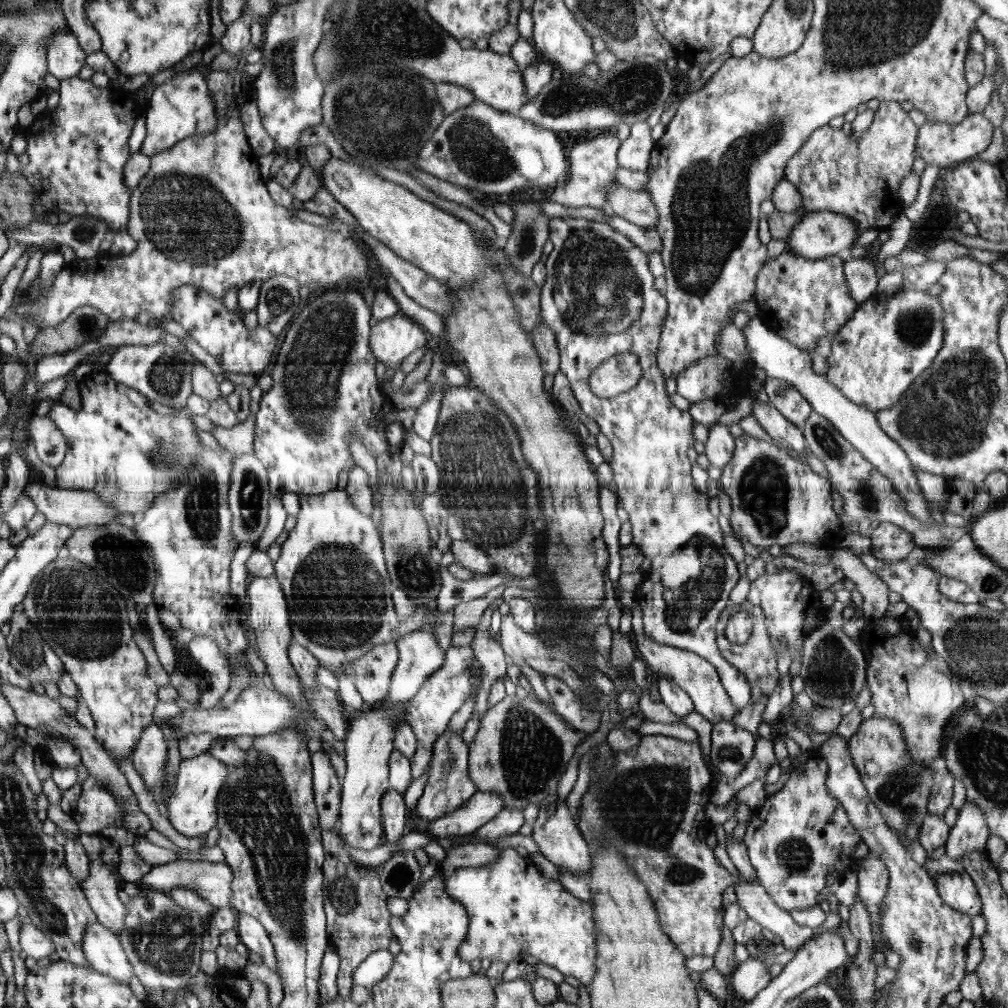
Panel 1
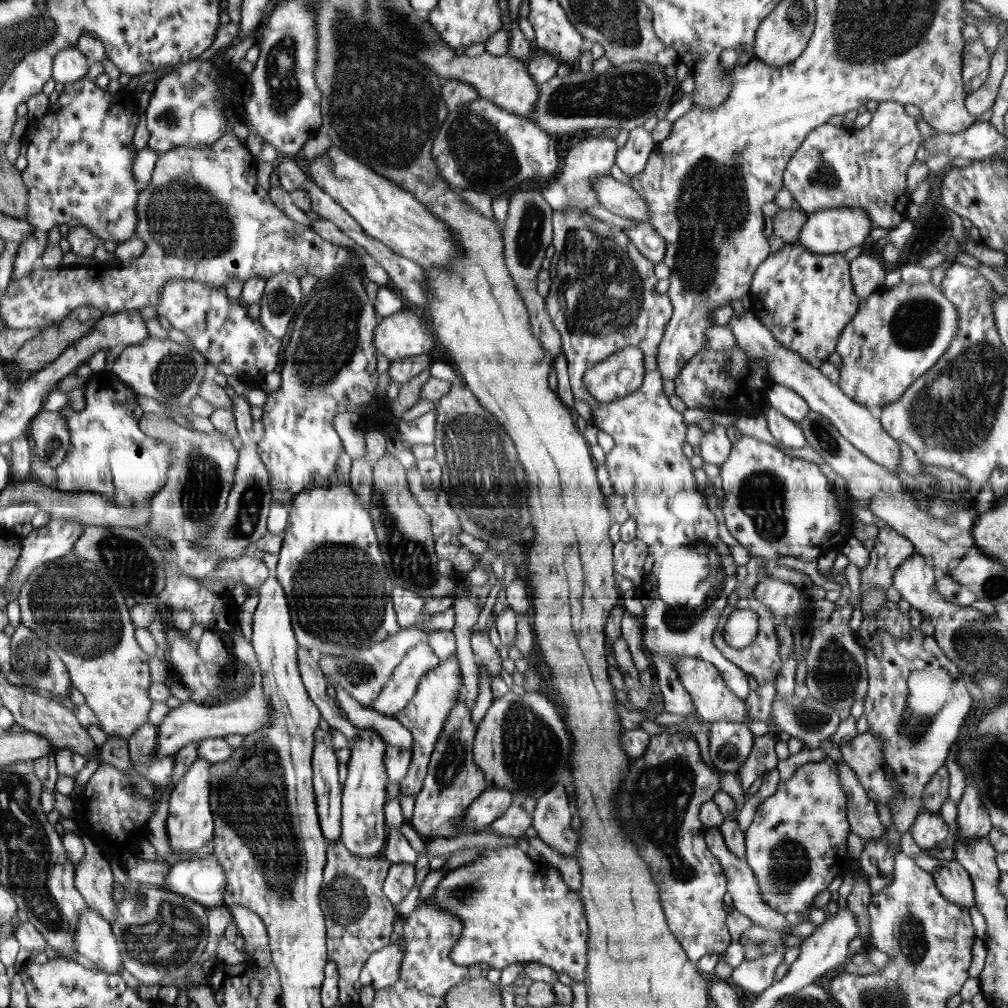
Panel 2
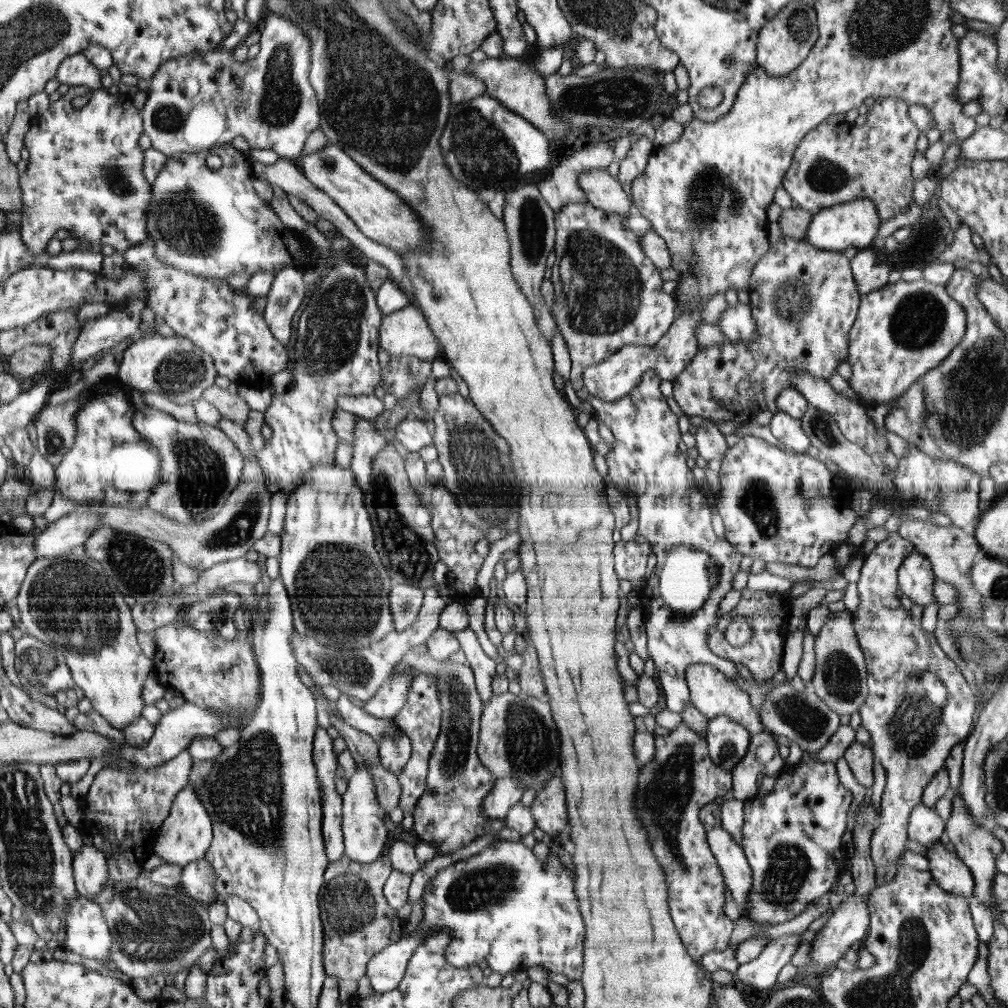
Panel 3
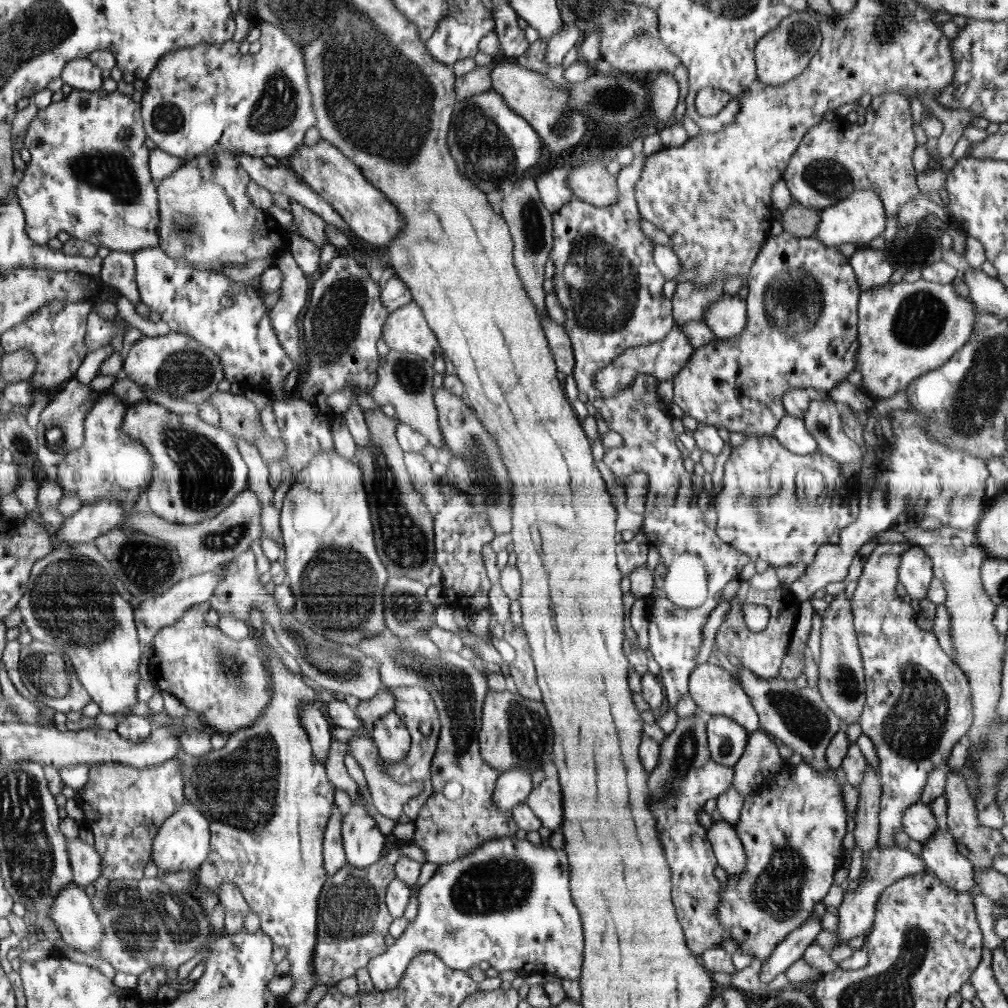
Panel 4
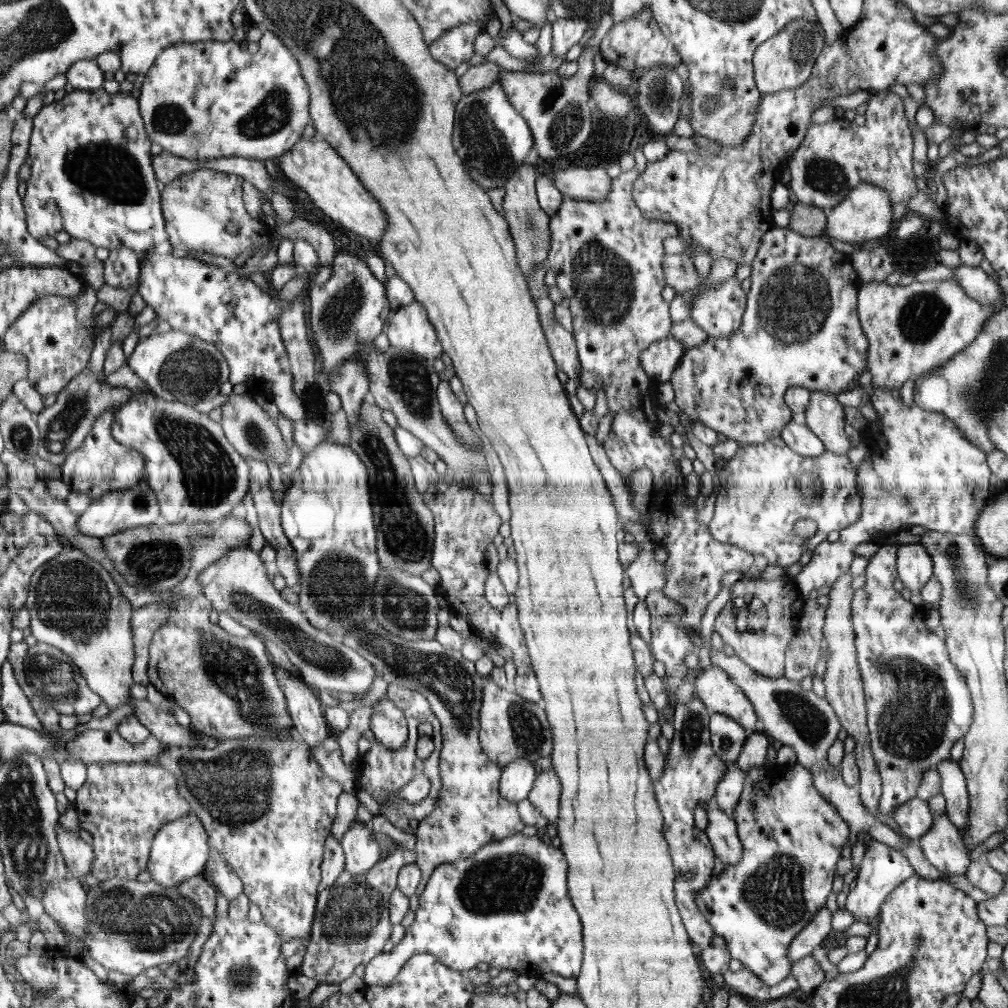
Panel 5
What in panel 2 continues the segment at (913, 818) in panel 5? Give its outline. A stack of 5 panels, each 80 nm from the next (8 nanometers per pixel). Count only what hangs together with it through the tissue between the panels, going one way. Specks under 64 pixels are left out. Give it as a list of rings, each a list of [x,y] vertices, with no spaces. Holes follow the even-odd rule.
[[[929,811],[918,813],[910,832],[921,849],[937,847],[942,840],[948,840],[950,826],[939,813]]]

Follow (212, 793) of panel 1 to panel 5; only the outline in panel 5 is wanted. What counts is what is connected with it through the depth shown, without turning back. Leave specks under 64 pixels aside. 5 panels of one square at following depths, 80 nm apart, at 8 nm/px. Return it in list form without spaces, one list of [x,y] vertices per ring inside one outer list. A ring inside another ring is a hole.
[[[194,812],[186,813],[179,819],[164,825],[155,835],[154,844],[151,846],[151,856],[147,862],[147,869],[154,884],[162,888],[176,890],[184,880],[194,878],[206,870],[209,861],[210,834],[208,834],[201,818]]]

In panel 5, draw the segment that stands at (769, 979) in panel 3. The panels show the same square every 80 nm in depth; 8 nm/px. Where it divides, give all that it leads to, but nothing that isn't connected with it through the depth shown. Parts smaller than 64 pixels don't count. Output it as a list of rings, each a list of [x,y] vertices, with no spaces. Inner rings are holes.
[[[826,907],[818,909],[815,917],[796,935],[788,945],[787,956],[792,964],[822,945],[832,932],[832,913]]]

